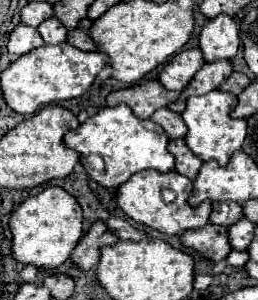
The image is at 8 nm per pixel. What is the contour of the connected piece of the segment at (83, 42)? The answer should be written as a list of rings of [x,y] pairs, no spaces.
[[[86,17],[84,21],[78,23],[76,29],[70,29],[66,43],[74,45],[74,47],[80,49],[80,51],[96,51],[96,45],[94,45],[94,41],[90,41],[90,35],[88,35],[90,23],[92,23],[92,19]]]

